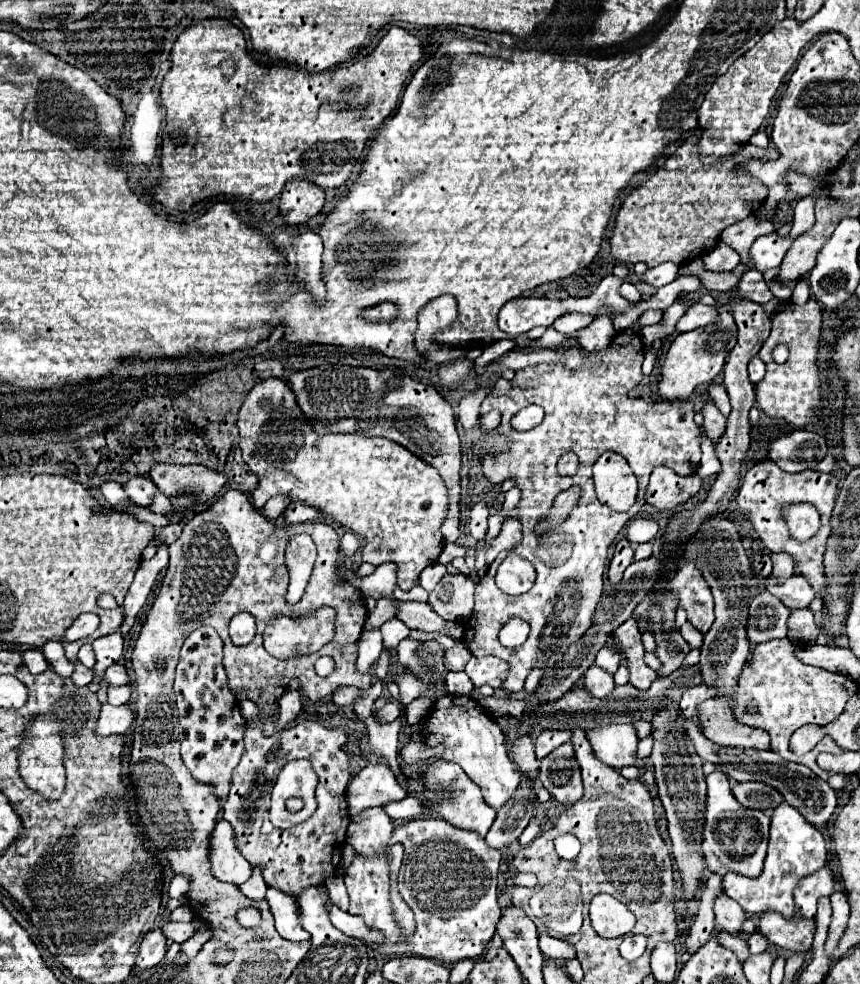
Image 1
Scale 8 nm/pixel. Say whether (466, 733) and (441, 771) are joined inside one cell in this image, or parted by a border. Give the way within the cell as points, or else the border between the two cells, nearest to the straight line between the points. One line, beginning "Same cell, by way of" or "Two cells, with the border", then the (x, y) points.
Two cells, with the border (438, 759), (459, 764), (463, 772), (479, 786), (484, 801), (497, 811)

